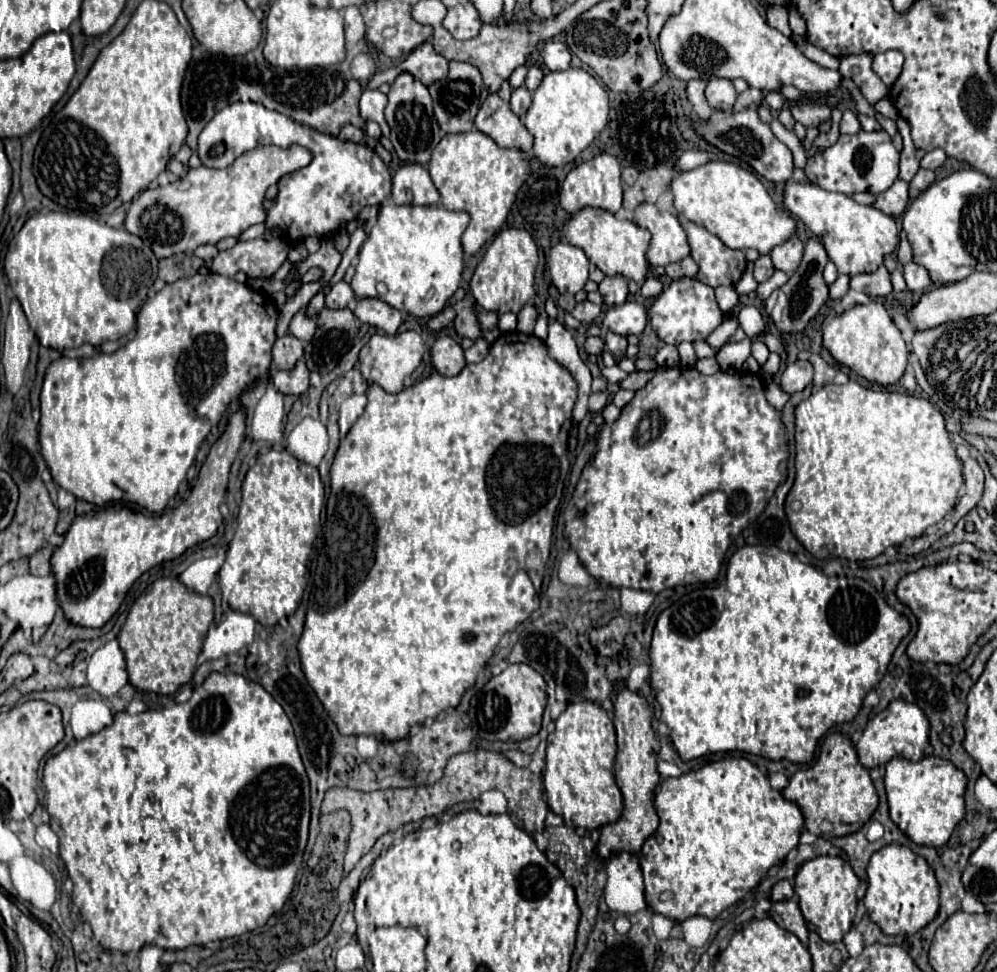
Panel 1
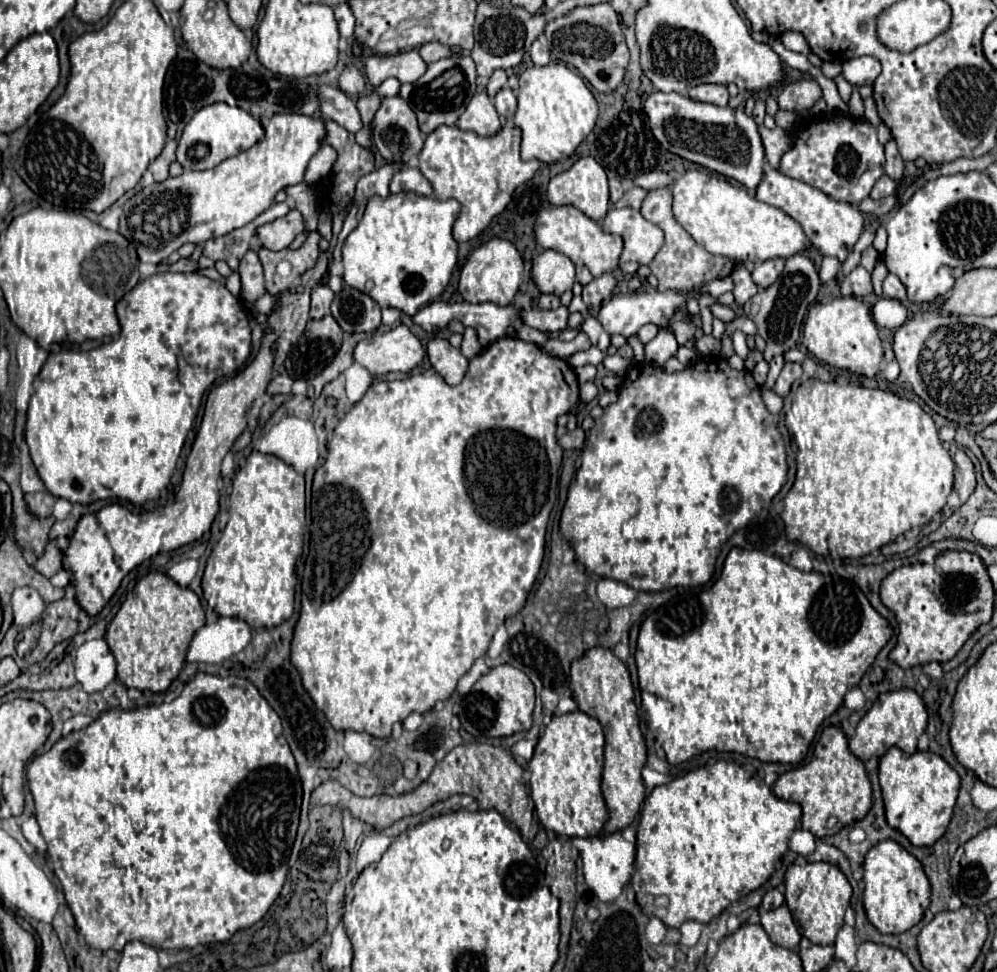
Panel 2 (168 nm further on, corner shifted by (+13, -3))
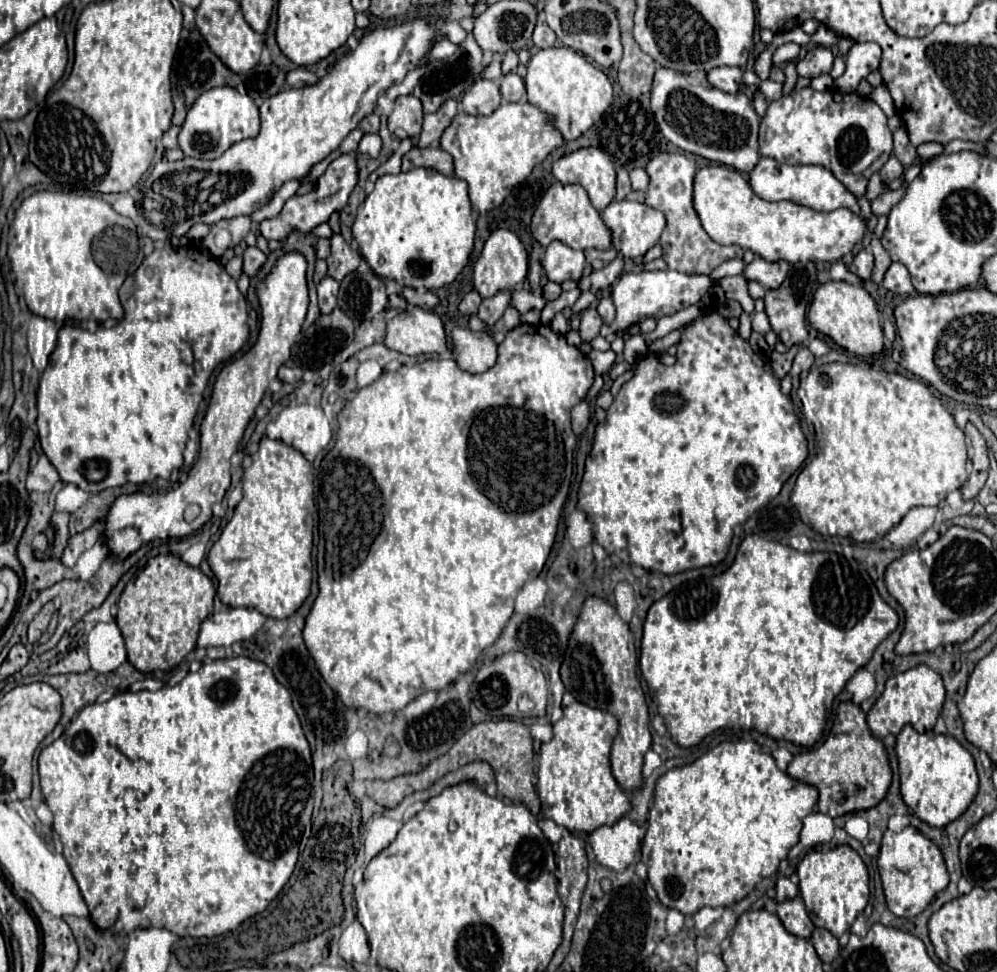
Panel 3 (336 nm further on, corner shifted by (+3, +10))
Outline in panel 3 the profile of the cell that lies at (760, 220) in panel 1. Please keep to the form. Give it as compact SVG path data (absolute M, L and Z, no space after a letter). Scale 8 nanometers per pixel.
M708 165L694 177L694 209L704 231L720 245L740 245L766 261L838 261L848 255L866 231L864 219L850 209L820 213L794 201L766 201L758 197L740 171L726 165Z

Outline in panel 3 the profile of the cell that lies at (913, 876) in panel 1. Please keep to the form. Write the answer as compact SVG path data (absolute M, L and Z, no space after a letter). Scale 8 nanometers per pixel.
M912 825L904 827L900 833L884 833L878 855L878 871L888 909L896 917L916 917L926 909L934 895L948 885L948 873L940 849Z

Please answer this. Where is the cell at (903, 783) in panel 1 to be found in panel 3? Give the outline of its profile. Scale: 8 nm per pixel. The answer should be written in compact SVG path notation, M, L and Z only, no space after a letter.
M906 725L896 737L896 755L902 799L920 821L932 827L942 829L958 819L978 793L974 759L954 737L938 735L934 731L916 733L910 725Z

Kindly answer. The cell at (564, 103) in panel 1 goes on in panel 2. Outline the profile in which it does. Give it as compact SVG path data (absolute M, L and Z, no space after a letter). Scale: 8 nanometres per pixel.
M550 62L546 66L532 66L520 74L520 90L518 90L518 112L514 114L514 124L522 130L522 160L538 158L540 162L552 164L568 158L576 146L592 132L598 118L598 102L592 96L590 88L584 80L574 74L568 66Z

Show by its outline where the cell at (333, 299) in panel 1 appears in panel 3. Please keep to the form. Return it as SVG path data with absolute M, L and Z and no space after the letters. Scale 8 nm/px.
M326 275L316 287L318 287L318 305L320 305L320 311L322 313L330 313L336 307L336 297L338 297L340 283Z

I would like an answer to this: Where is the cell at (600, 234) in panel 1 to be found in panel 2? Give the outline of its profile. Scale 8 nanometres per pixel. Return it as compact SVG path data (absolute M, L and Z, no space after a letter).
M546 206L536 218L534 236L542 248L550 248L550 250L556 250L556 252L568 256L576 266L588 266L588 270L592 272L594 278L598 278L604 272L618 270L622 238L618 238L614 234L606 234L596 220L588 218L576 206Z

